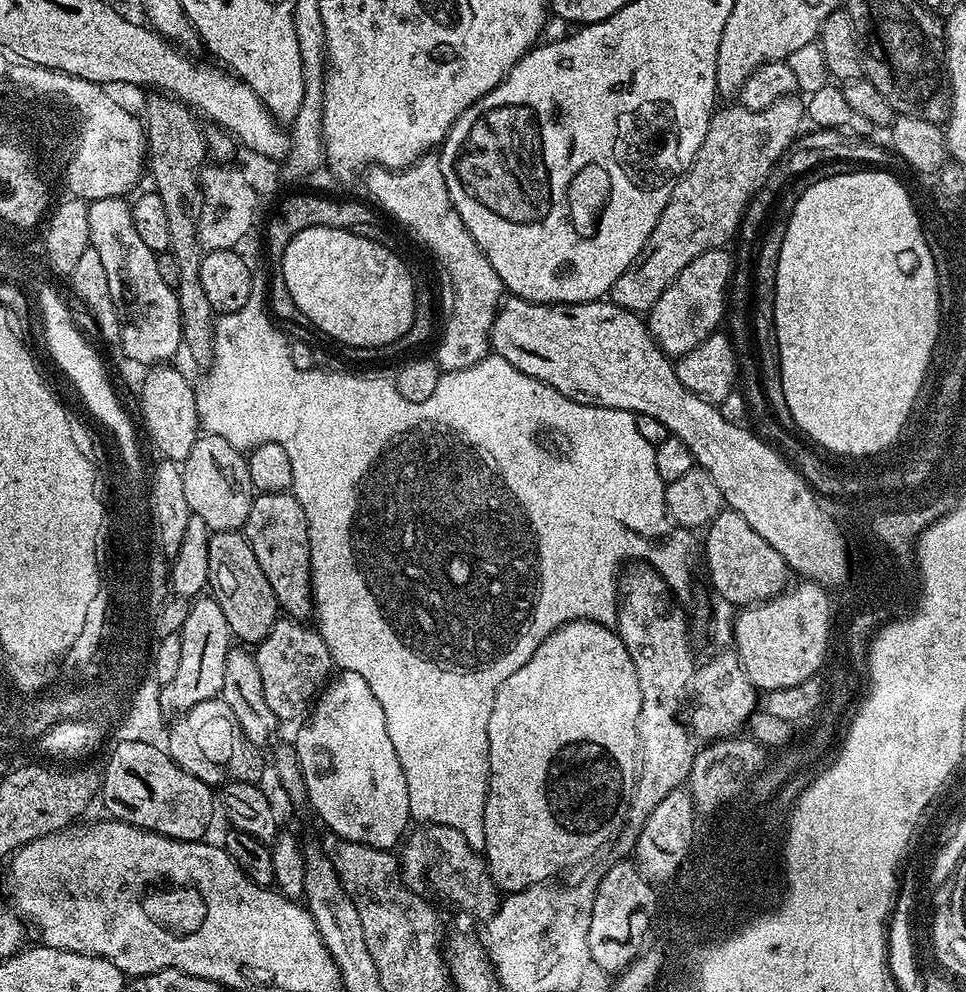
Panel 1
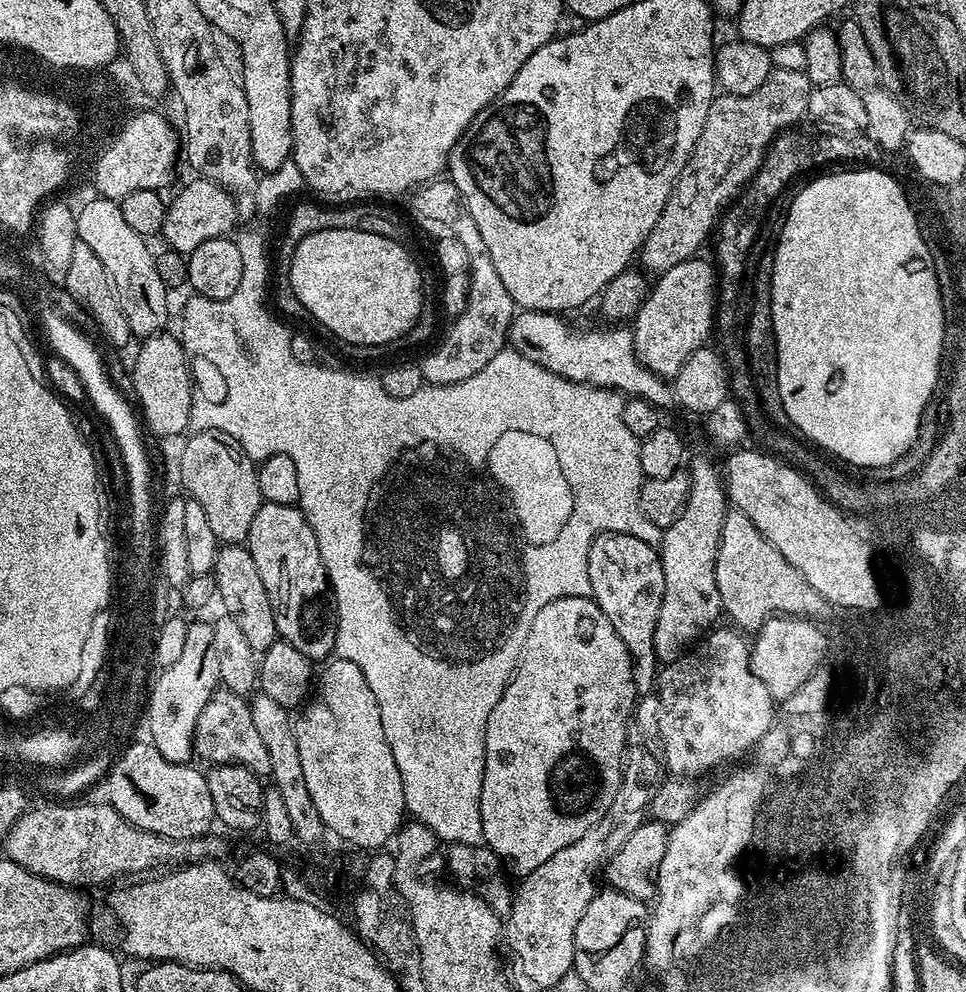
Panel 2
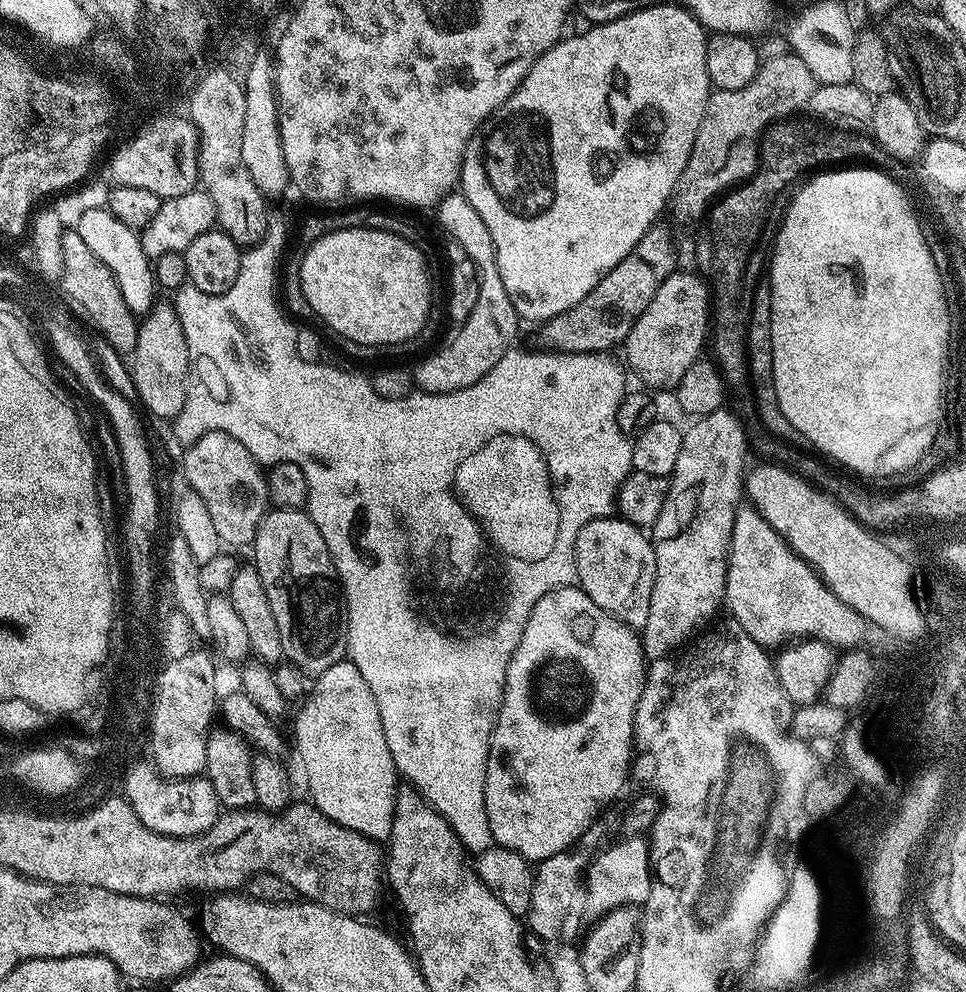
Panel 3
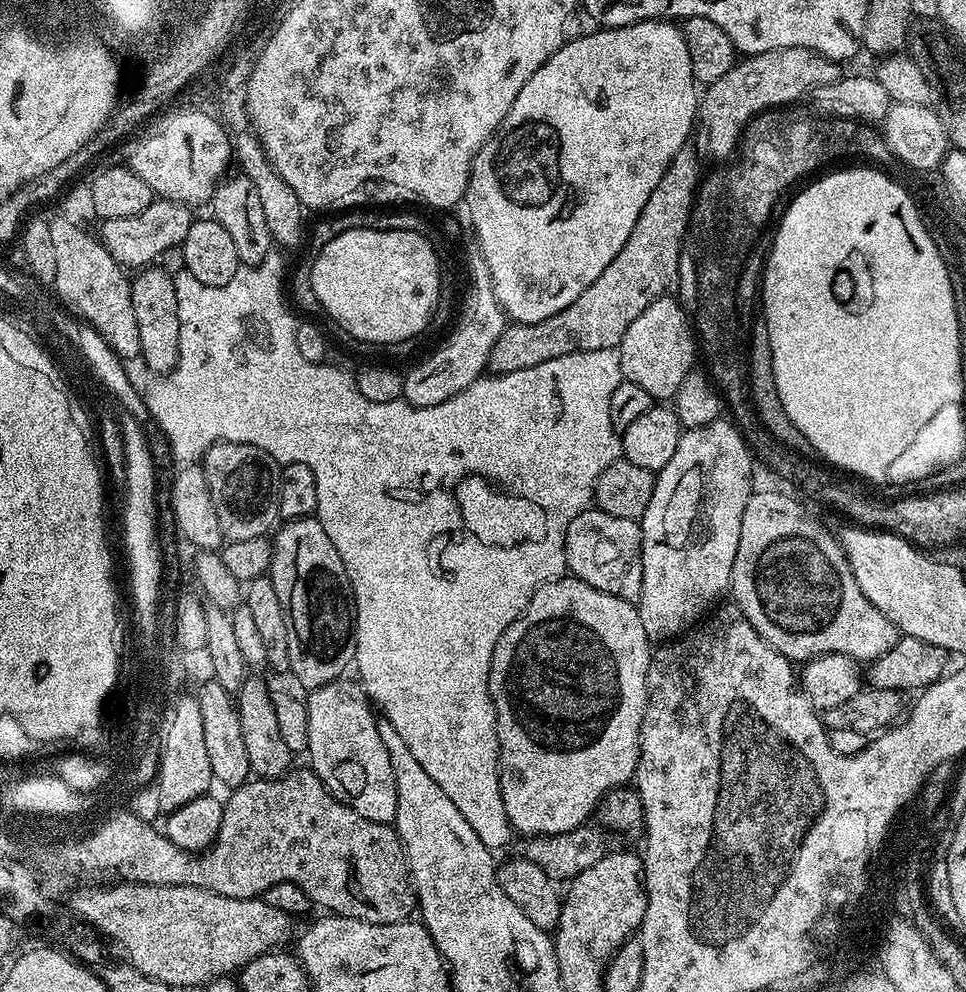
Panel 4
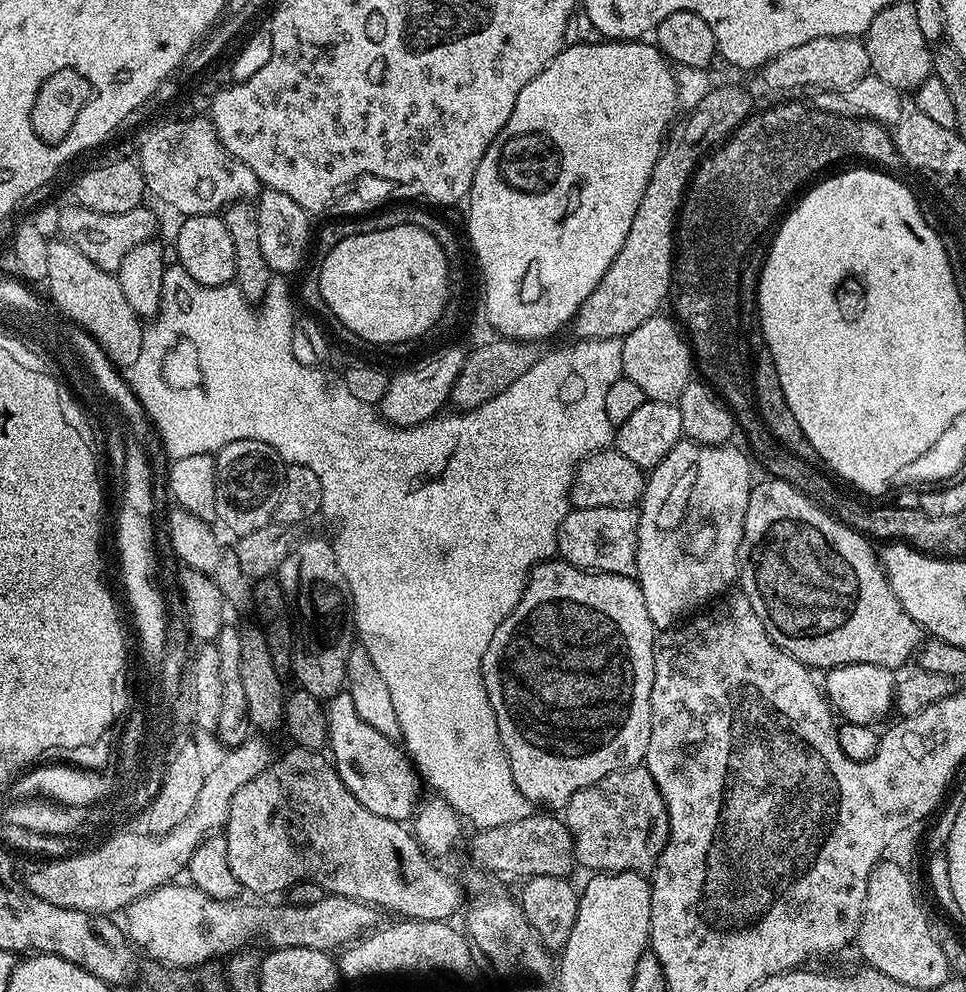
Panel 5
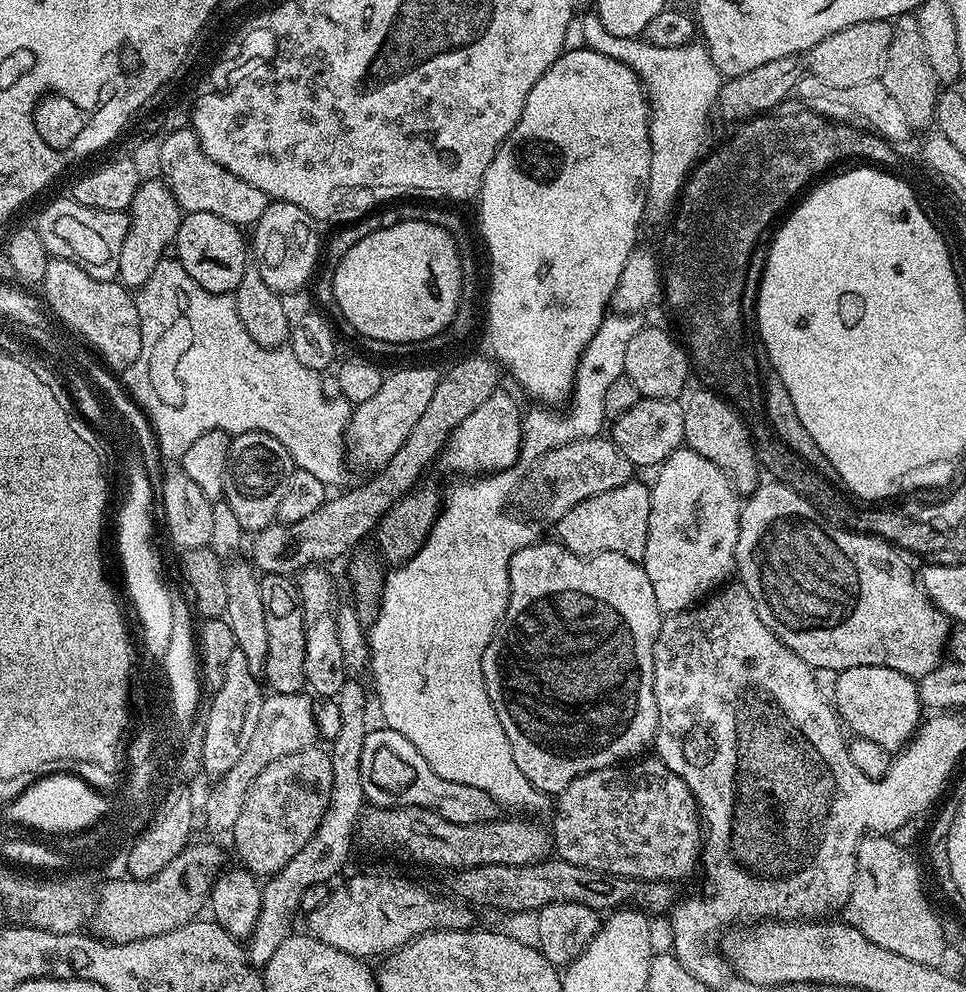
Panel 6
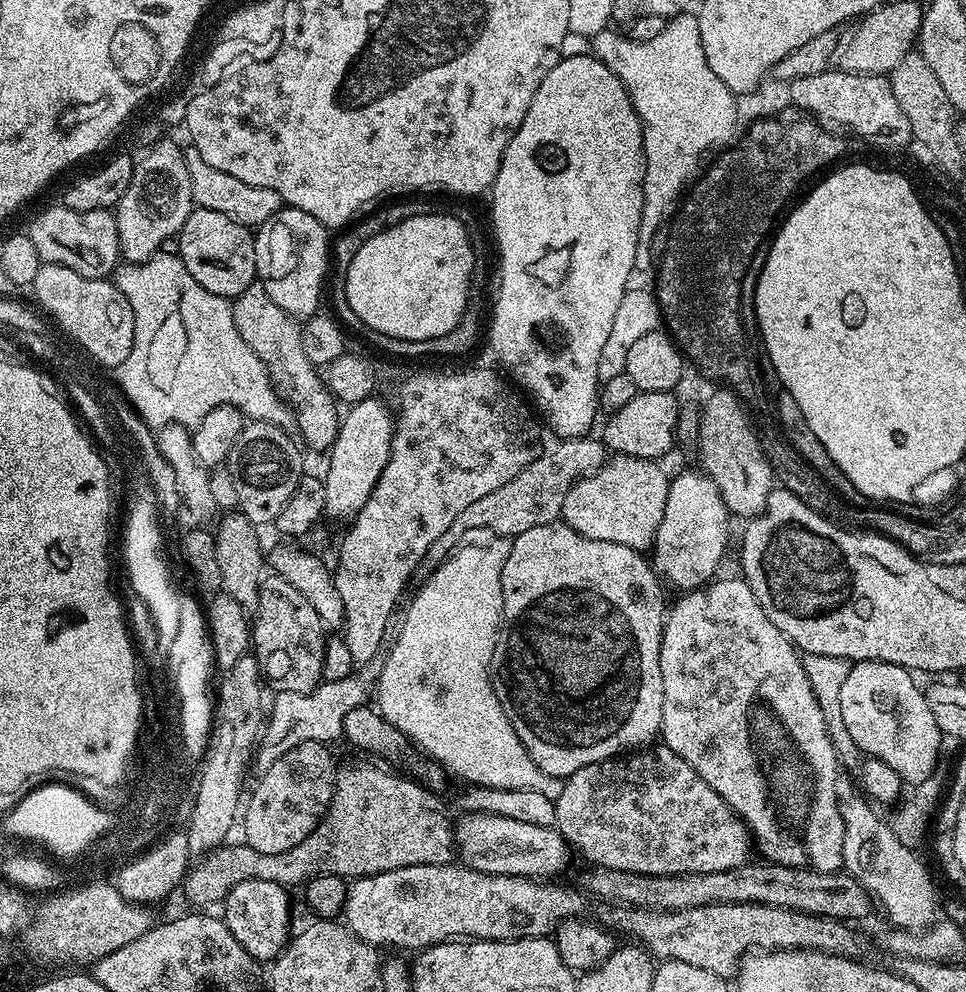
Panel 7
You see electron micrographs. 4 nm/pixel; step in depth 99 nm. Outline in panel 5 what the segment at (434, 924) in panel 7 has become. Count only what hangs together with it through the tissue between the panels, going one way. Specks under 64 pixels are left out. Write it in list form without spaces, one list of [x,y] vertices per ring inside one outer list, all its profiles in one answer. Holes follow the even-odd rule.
[[[171,882],[169,884],[164,884],[158,886],[156,889],[150,890],[145,896],[139,897],[137,900],[129,904],[126,909],[126,915],[128,915],[128,924],[126,923],[126,935],[133,945],[137,949],[140,948],[142,951],[148,955],[147,959],[149,961],[163,964],[170,968],[194,968],[197,966],[207,965],[215,956],[221,956],[221,958],[227,958],[232,955],[233,952],[239,952],[241,950],[247,949],[248,944],[252,939],[257,936],[260,940],[265,940],[269,945],[269,949],[275,950],[277,948],[309,948],[310,950],[318,950],[319,952],[331,953],[332,948],[335,950],[343,949],[345,946],[361,939],[365,934],[373,931],[377,927],[378,921],[376,921],[376,915],[378,915],[377,909],[371,904],[363,904],[361,900],[355,900],[354,898],[346,898],[345,896],[333,896],[331,894],[325,894],[322,898],[322,902],[314,902],[314,906],[294,906],[293,904],[284,902],[281,903],[281,908],[275,908],[272,902],[260,902],[260,905],[256,904],[240,904],[236,900],[219,900],[218,898],[210,898],[202,890],[198,890],[191,883],[185,882],[185,884],[180,884],[181,882]]]

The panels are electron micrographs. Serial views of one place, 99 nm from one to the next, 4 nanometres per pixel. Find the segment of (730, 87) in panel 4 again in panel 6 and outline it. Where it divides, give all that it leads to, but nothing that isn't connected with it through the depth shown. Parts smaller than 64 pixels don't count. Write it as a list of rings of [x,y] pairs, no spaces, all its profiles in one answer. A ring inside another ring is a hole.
[[[886,20],[858,22],[854,26],[846,26],[846,30],[838,30],[838,34],[830,34],[830,38],[822,38],[806,53],[806,68],[813,72],[815,79],[831,88],[849,88],[862,86],[871,80],[879,80],[884,69],[884,59],[892,41],[892,24]]]

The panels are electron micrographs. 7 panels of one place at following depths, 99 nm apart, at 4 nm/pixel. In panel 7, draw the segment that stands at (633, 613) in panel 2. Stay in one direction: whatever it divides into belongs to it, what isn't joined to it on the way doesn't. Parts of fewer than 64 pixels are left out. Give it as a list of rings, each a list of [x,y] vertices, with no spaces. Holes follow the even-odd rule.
[[[617,456],[605,459],[604,465],[590,476],[584,476],[566,494],[560,515],[578,534],[598,542],[618,542],[648,550],[656,543],[656,531],[666,510],[669,474],[655,460]]]

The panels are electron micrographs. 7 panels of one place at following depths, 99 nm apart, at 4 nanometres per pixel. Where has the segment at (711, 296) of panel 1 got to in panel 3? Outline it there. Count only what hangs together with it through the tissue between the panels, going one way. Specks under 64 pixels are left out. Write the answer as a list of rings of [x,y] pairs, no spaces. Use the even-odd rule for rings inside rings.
[[[683,270],[669,275],[658,288],[622,345],[627,367],[638,374],[645,387],[675,389],[686,370],[699,359],[710,330],[709,296],[710,290],[703,279],[697,273],[688,274]]]

